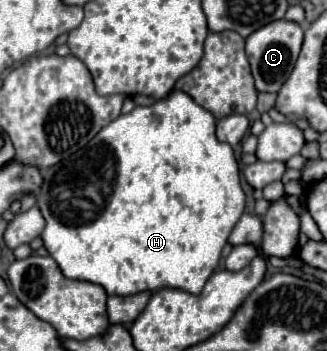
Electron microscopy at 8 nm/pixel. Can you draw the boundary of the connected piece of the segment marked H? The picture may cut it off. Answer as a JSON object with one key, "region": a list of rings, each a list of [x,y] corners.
{"region":[[[172,91],[170,99],[160,99],[150,107],[136,107],[128,115],[120,115],[110,125],[106,125],[84,149],[74,153],[70,159],[40,171],[44,181],[36,195],[38,197],[36,207],[40,209],[40,213],[46,219],[46,227],[40,237],[44,241],[44,247],[50,253],[50,257],[58,263],[62,275],[68,279],[80,279],[80,281],[90,281],[90,283],[102,285],[108,295],[118,295],[118,297],[134,295],[134,293],[142,293],[142,291],[154,293],[160,289],[182,289],[182,291],[198,295],[204,289],[208,277],[218,267],[222,247],[226,245],[228,235],[232,233],[234,225],[240,221],[240,215],[244,213],[244,191],[240,187],[240,173],[238,173],[238,163],[236,163],[234,151],[230,145],[220,143],[216,139],[214,127],[216,127],[216,119],[212,117],[212,113],[208,113],[206,109],[196,105],[190,95],[186,95],[182,91]]]}

